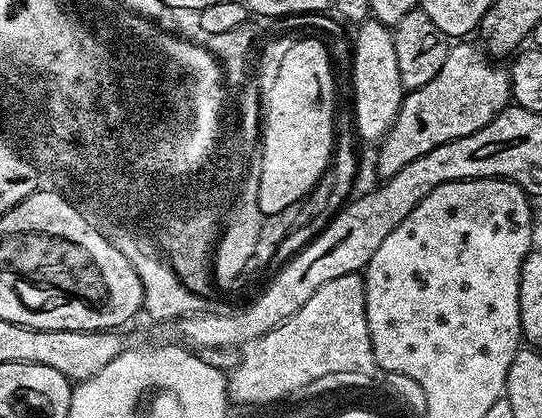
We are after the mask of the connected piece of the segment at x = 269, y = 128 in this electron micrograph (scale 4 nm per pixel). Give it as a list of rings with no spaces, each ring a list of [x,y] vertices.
[[[299,37],[295,44],[284,53],[279,59],[279,64],[275,67],[275,76],[271,79],[271,88],[267,91],[267,96],[262,96],[261,99],[261,149],[263,147],[263,156],[259,159],[259,172],[257,178],[259,188],[257,189],[257,205],[261,205],[261,213],[264,217],[273,213],[281,213],[281,209],[286,209],[287,206],[293,205],[299,199],[304,199],[311,190],[315,188],[315,182],[323,175],[328,163],[331,162],[331,152],[335,139],[335,87],[331,83],[327,83],[331,79],[331,66],[333,60],[327,53],[327,48],[318,39],[310,37]]]

